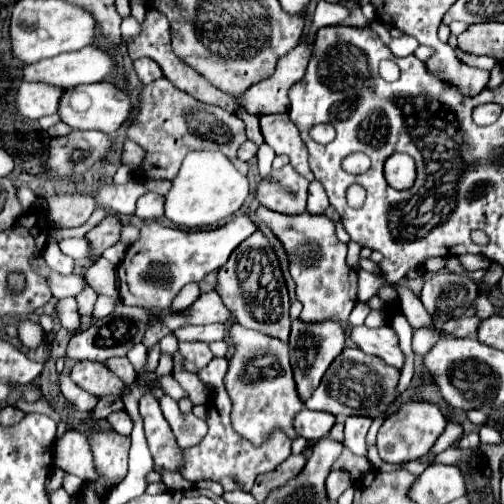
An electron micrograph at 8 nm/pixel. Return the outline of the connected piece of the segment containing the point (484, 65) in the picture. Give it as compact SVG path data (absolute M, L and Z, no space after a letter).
M456 47L454 51L457 58L461 62L469 66L478 67L483 70L491 71L494 68L494 66L499 64L499 61L497 59L493 59L492 57L487 57L487 56L476 56L476 55L464 52L458 47Z

